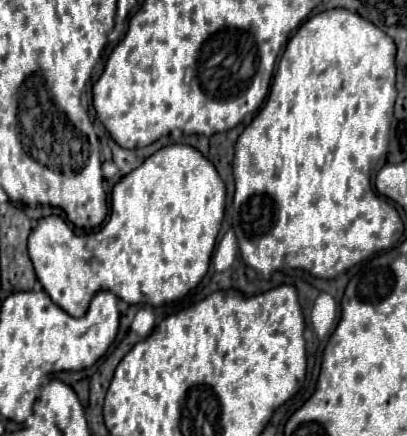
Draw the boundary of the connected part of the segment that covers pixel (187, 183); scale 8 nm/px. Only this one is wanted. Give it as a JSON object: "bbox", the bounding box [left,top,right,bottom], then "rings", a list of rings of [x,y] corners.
{"bbox":[27,144,225,318],"rings":[[[169,144],[169,146],[163,146],[157,152],[153,152],[141,166],[137,166],[135,170],[131,170],[119,182],[113,184],[113,190],[111,190],[111,212],[109,212],[107,222],[99,230],[95,230],[91,234],[75,234],[61,216],[45,216],[45,218],[39,220],[37,228],[31,230],[27,246],[29,246],[29,256],[31,256],[31,262],[35,266],[35,274],[37,274],[39,282],[43,284],[43,288],[47,290],[47,294],[51,296],[51,300],[57,306],[61,306],[65,312],[69,312],[71,316],[75,316],[75,318],[79,318],[79,316],[83,316],[87,312],[91,298],[99,290],[111,290],[115,296],[119,296],[127,304],[161,306],[161,304],[175,302],[175,300],[183,298],[207,274],[209,260],[211,260],[211,254],[213,254],[213,248],[215,248],[215,240],[217,240],[217,234],[219,234],[219,228],[221,228],[223,212],[225,212],[225,184],[219,178],[215,166],[197,148],[193,148],[193,146],[187,146],[187,144]]]}

